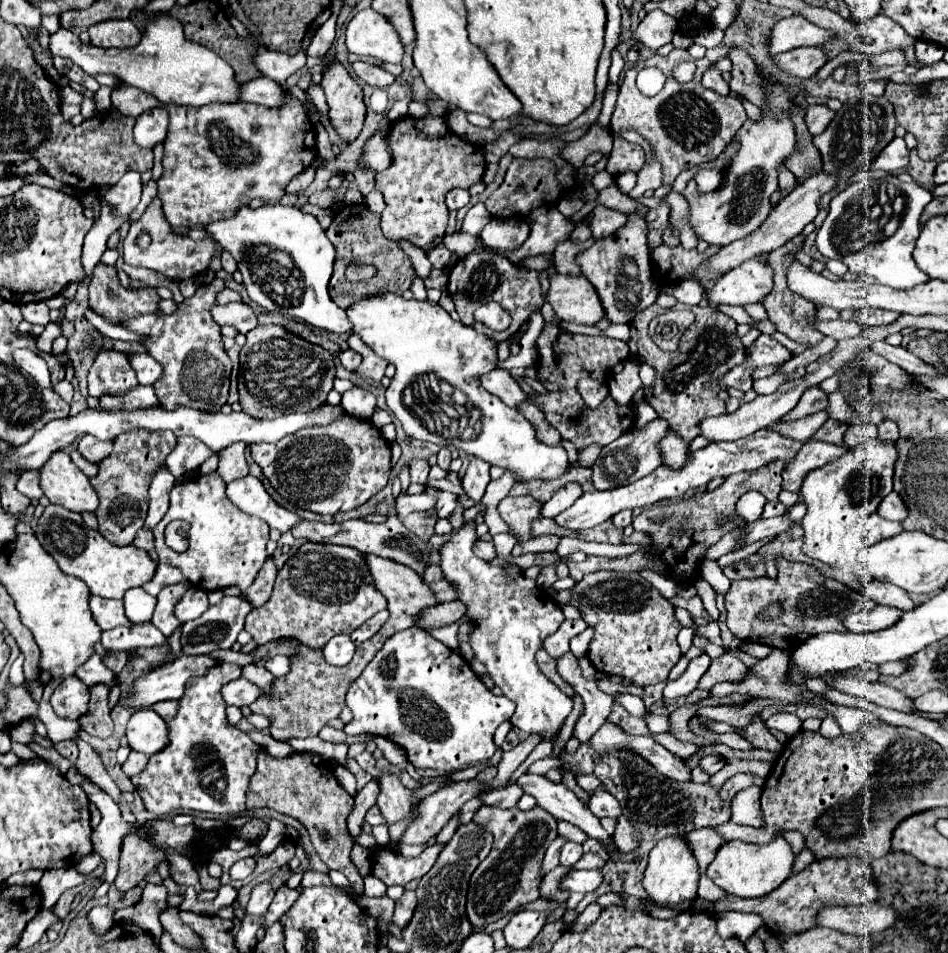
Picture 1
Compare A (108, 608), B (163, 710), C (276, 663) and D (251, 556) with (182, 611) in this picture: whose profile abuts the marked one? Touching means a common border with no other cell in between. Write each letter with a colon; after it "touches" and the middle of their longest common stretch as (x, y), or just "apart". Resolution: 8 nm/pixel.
A: apart
B: apart
C: apart
D: touches (201, 588)

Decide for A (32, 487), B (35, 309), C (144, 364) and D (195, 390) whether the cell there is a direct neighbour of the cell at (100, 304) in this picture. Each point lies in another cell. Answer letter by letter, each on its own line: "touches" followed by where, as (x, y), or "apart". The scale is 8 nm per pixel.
A: apart
B: apart
C: apart
D: touches (139, 315)

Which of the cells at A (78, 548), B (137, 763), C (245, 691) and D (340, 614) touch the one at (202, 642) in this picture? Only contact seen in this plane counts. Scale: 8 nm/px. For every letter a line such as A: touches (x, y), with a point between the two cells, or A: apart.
A: apart
B: apart
C: apart
D: touches (245, 617)

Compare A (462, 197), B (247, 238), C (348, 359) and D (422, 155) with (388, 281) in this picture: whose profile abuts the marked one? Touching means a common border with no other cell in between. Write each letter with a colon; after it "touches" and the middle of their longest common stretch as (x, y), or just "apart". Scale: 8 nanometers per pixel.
A: apart
B: touches (332, 272)
C: apart
D: touches (383, 233)

